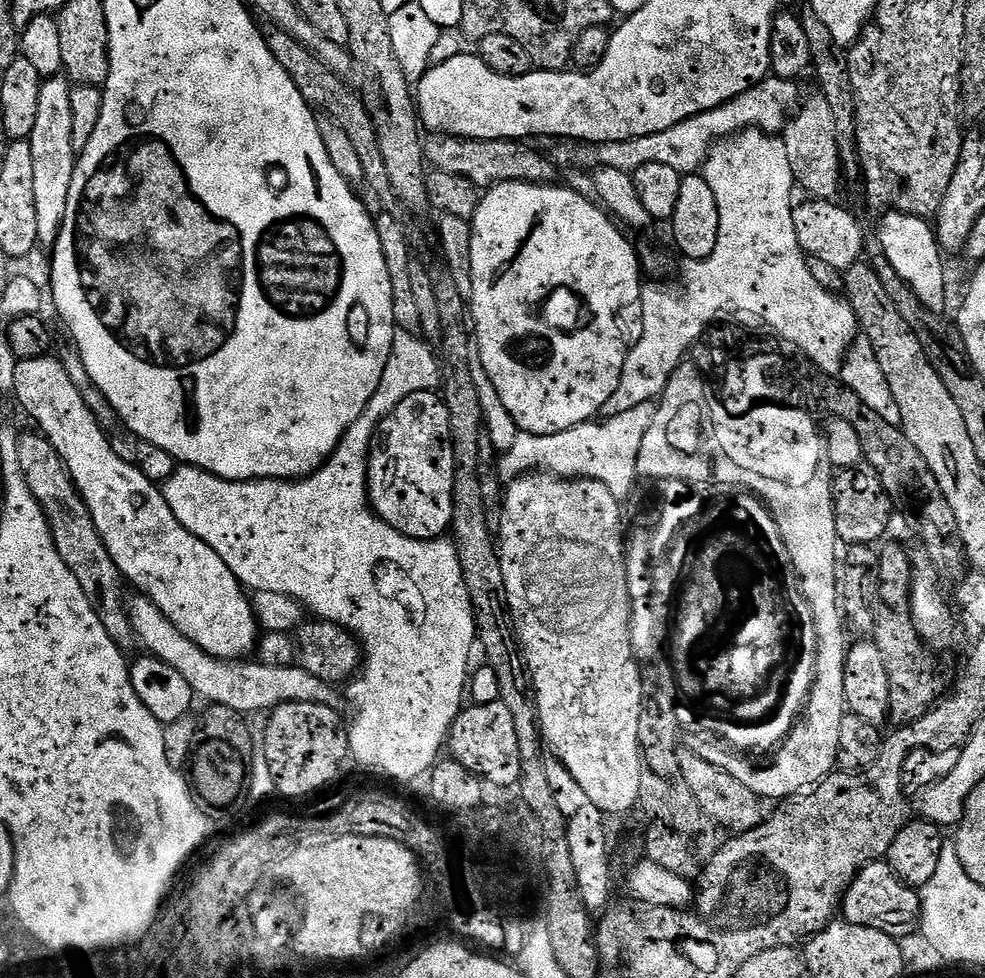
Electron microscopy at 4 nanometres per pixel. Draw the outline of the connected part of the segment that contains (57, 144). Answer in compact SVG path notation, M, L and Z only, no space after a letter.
M67 76L47 77L38 94L38 119L30 137L34 153L34 206L38 209L38 238L40 244L52 244L60 236L60 223L70 216L70 186L74 182L77 152L72 142L72 113L70 94L73 85Z

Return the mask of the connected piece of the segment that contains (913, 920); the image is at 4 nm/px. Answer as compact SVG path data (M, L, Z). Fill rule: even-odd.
M876 860L852 879L852 884L842 897L842 916L856 926L880 930L882 934L895 938L908 936L920 926L920 893L901 882L887 862Z

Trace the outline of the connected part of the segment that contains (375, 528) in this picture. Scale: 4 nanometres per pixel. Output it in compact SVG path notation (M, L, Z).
M397 330L390 350L390 362L386 366L378 390L374 390L374 398L370 398L367 410L352 423L350 430L346 430L346 434L341 438L339 446L332 451L328 461L311 476L298 480L224 480L201 468L178 466L174 474L170 474L170 478L162 485L166 502L170 510L174 510L178 522L182 522L182 526L186 526L190 534L202 538L202 542L206 542L206 546L210 546L210 550L214 550L214 554L218 554L218 558L222 558L222 562L230 566L230 570L245 589L252 592L274 590L274 594L286 594L294 598L307 611L309 608L313 617L342 626L356 637L362 649L362 667L359 669L358 678L347 685L347 688L349 687L348 696L346 692L347 703L349 700L353 710L356 711L356 717L353 718L352 724L350 720L350 727L347 729L348 750L353 761L356 759L362 767L373 768L374 771L381 772L392 780L416 780L436 764L441 755L439 752L442 752L445 747L452 723L455 722L456 715L462 711L462 705L465 703L463 700L466 700L466 685L470 679L468 659L472 656L472 644L474 648L478 640L476 616L472 613L470 594L462 578L462 566L458 562L456 545L448 538L415 540L403 536L373 512L368 498L368 457L372 451L372 439L376 436L376 429L380 427L381 420L392 413L394 406L398 406L402 398L410 398L410 394L415 392L439 389L442 384L440 369L440 361L431 343L425 342L420 336Z

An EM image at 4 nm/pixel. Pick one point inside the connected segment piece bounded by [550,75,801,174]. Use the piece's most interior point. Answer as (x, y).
(768, 106)

